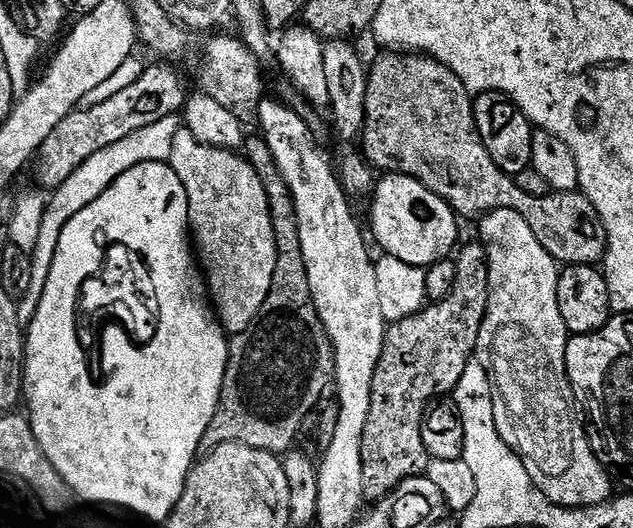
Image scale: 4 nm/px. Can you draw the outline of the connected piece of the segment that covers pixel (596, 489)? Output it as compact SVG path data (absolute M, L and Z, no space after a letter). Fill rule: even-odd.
M495 209L483 214L479 221L481 237L479 237L479 240L483 242L488 251L490 299L488 300L488 310L482 319L475 356L482 364L488 366L488 374L492 384L494 423L498 427L498 435L502 435L505 443L519 453L522 463L526 467L530 479L538 487L538 491L542 491L542 495L546 495L546 499L550 499L555 505L561 505L567 509L585 509L587 505L597 505L603 501L610 501L614 496L614 490L612 490L612 485L614 486L613 478L608 470L604 468L604 464L600 462L600 458L596 456L596 452L592 449L592 444L588 441L588 429L578 412L578 402L572 390L570 375L566 371L566 347L568 346L570 334L566 323L562 323L562 311L558 311L558 279L560 278L558 262L550 256L546 251L546 247L542 247L542 243L538 243L538 235L534 235L534 231L530 231L530 223L526 223L526 219L522 219L522 215L518 215L518 211Z

